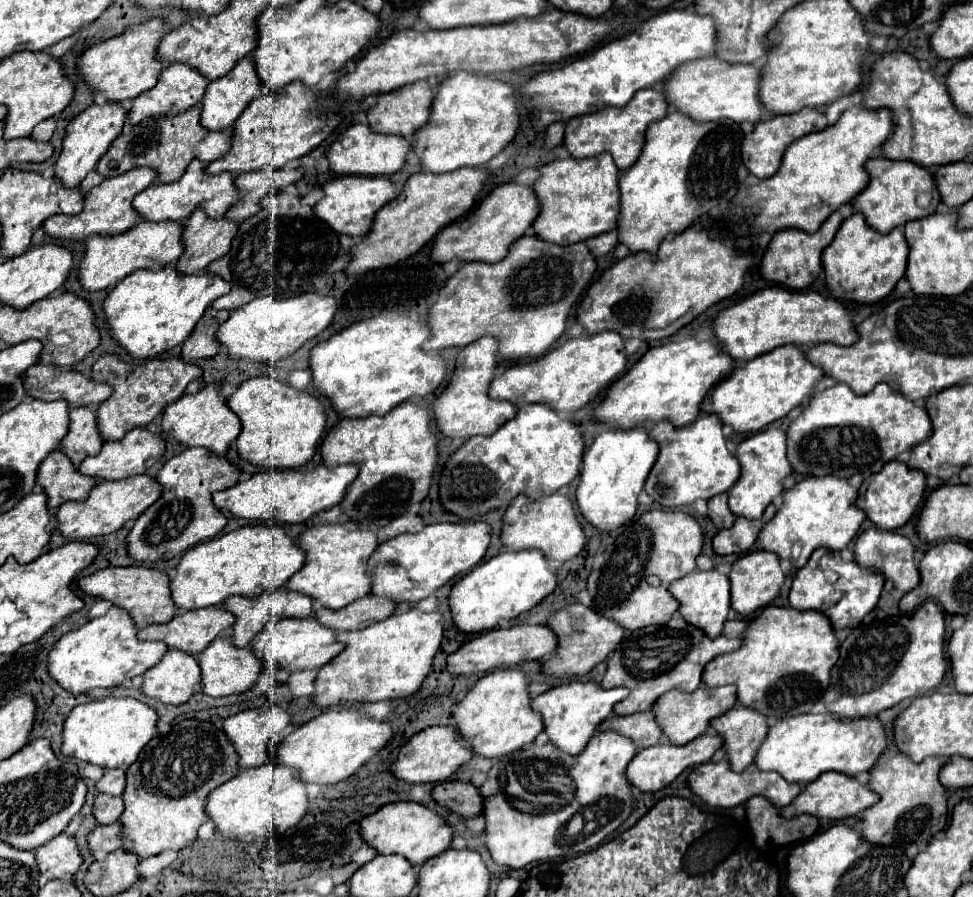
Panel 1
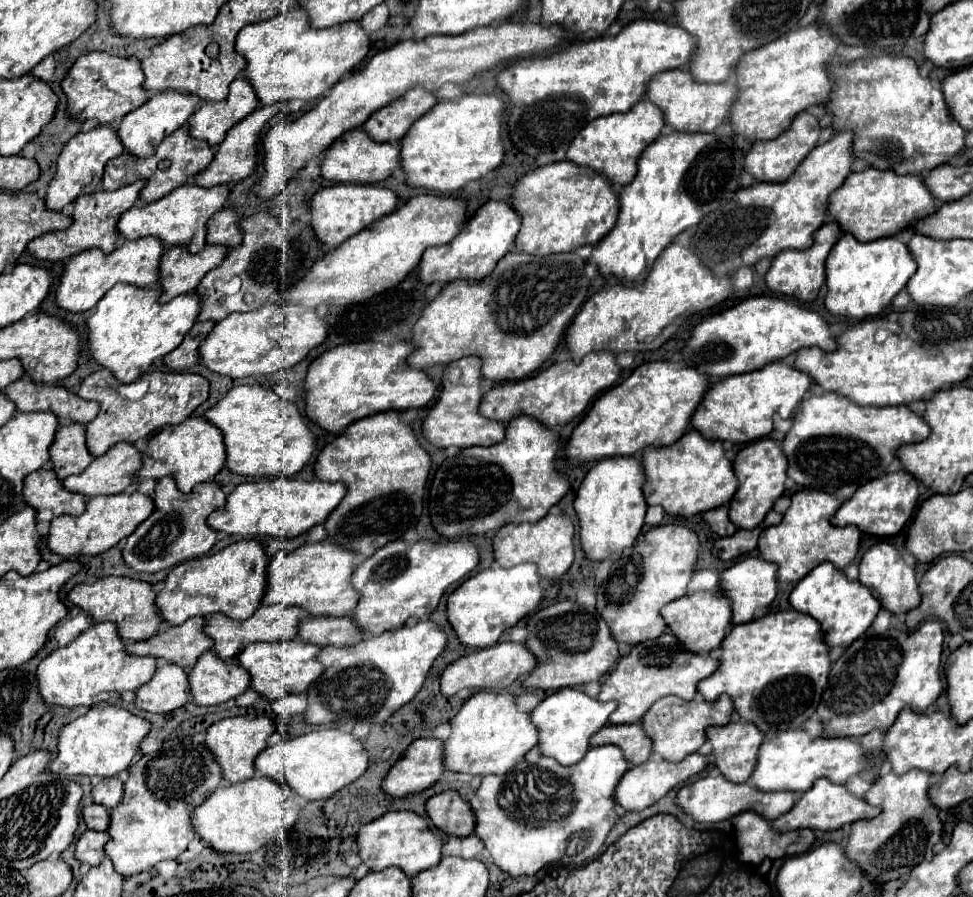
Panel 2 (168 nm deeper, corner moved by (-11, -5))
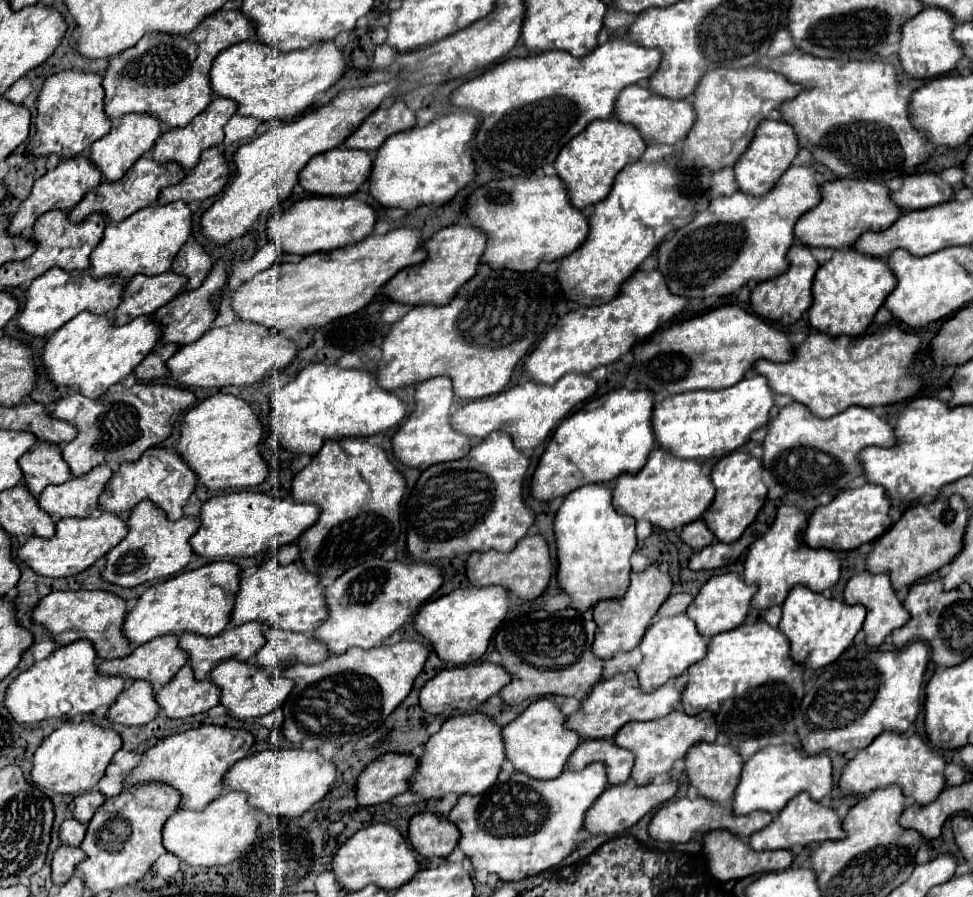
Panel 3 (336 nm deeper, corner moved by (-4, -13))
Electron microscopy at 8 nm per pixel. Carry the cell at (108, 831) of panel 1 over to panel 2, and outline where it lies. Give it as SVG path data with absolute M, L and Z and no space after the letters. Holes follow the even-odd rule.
M87 830L83 834L83 838L79 838L79 842L77 842L75 858L79 862L95 866L97 862L101 862L101 858L105 858L105 840L109 840L107 832Z

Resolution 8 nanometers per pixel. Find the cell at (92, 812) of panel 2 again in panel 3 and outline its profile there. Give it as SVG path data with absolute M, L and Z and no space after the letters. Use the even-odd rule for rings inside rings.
M64 820L58 828L58 838L66 846L80 846L84 834L86 834L86 826L78 820Z

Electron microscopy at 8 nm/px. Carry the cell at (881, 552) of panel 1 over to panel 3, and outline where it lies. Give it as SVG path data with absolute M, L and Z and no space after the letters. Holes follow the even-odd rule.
M870 572L856 574L846 584L844 602L850 604L850 606L862 604L866 608L866 620L864 620L862 630L866 632L866 644L872 646L872 648L880 646L892 630L904 626L910 620L910 614L904 610L902 602L896 598L896 590L892 588L892 582L890 582L888 574L870 574Z

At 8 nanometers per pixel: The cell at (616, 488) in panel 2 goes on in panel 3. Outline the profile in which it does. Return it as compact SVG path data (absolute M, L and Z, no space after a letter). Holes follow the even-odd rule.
M590 484L570 492L554 518L558 588L568 594L568 606L586 612L602 598L618 598L630 584L630 556L636 550L634 518L620 516L612 506L608 484Z

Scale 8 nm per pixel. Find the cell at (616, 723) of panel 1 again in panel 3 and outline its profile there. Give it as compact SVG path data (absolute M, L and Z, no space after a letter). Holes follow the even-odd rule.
M584 740L582 746L570 754L568 770L582 770L590 762L604 762L608 784L618 786L628 782L634 766L634 754L618 748L612 740Z

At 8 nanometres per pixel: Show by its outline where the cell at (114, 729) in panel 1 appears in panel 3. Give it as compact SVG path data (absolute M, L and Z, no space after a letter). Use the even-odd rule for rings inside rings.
M92 722L60 724L50 736L42 740L32 758L32 782L40 788L48 788L56 794L78 794L90 790L104 776L116 750L122 748L122 738L110 730Z

